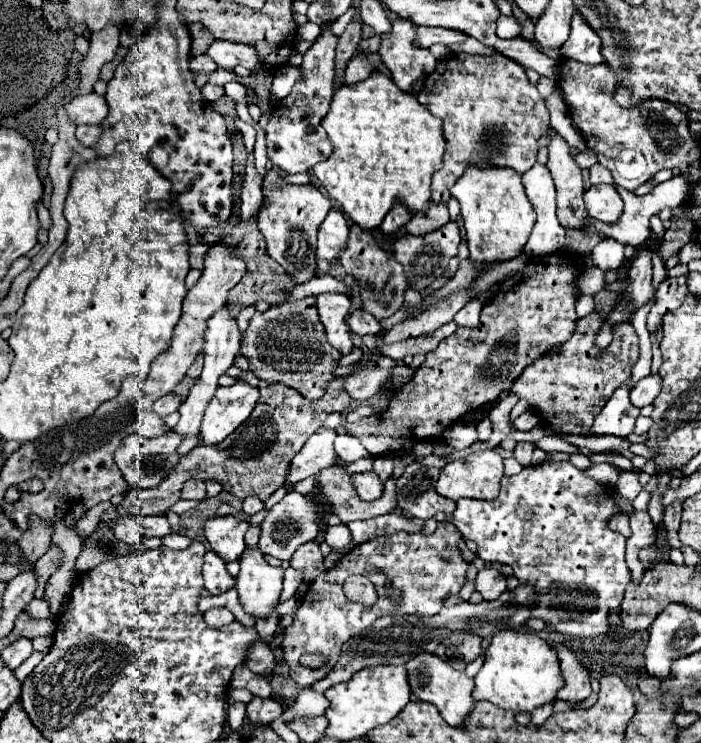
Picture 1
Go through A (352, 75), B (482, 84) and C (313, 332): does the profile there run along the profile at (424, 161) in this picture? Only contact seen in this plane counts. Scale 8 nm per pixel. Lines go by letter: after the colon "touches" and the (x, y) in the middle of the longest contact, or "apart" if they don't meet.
A: touches (359, 81)
B: touches (443, 139)
C: apart

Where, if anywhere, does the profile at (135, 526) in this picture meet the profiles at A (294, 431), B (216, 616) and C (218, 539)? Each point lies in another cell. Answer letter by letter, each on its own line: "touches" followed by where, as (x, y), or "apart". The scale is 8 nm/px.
A: touches (127, 514)
B: apart
C: apart

